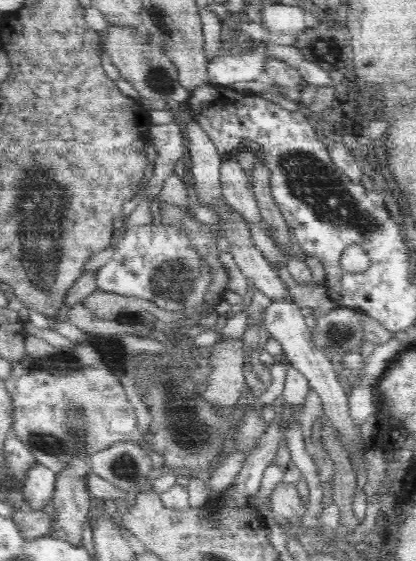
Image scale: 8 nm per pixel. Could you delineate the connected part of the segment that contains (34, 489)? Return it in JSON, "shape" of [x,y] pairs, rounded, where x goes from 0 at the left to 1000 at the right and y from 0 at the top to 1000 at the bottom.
{"shape":[[[82,825],[60,845],[55,881],[72,911],[96,913],[127,895],[137,843],[101,825]]]}

